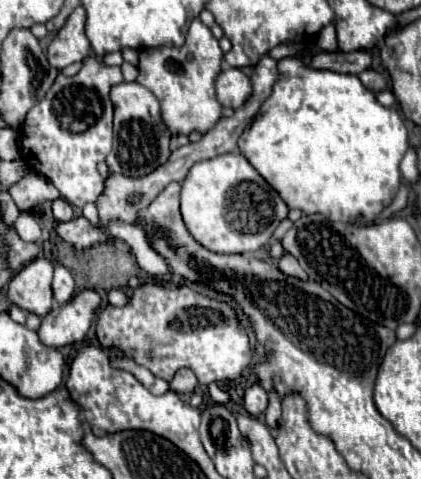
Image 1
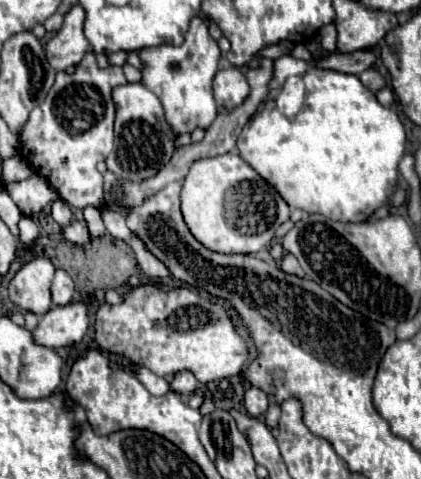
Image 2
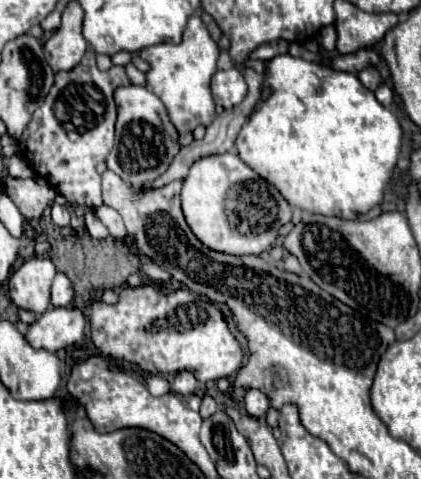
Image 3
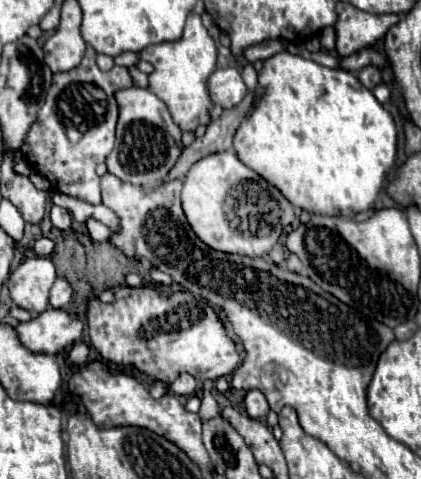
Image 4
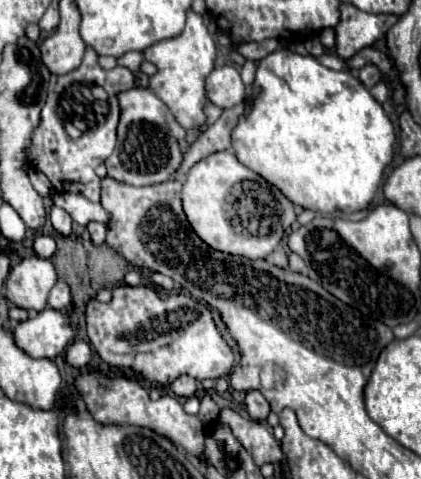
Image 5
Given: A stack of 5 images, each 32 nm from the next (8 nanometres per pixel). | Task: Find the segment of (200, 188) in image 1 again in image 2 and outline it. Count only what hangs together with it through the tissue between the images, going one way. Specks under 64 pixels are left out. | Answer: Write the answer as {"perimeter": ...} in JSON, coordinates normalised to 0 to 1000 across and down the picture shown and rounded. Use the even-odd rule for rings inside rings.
{"perimeter":[[[542,317],[532,326],[485,330],[456,342],[432,384],[432,447],[461,497],[480,505],[494,522],[527,530],[608,530],[622,518],[641,518],[660,472],[689,459],[689,430],[675,422],[651,388],[641,388],[570,330],[570,322]]]}

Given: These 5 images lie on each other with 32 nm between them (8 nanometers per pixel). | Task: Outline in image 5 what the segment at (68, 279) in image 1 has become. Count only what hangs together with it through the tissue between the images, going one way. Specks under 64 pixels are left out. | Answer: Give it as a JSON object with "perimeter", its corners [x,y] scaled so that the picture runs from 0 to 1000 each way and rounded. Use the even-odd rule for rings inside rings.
{"perimeter":[[[133,589],[114,618],[114,639],[128,647],[152,647],[166,635],[166,597],[157,589]]]}

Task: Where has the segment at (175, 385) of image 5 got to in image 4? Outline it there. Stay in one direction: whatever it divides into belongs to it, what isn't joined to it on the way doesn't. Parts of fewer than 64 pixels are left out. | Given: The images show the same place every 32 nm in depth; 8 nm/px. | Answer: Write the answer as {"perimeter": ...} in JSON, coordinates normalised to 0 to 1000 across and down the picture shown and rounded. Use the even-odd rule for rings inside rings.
{"perimeter":[[[428,781],[409,802],[404,802],[404,818],[423,823],[423,827],[456,827],[466,818],[466,789],[451,781]]]}

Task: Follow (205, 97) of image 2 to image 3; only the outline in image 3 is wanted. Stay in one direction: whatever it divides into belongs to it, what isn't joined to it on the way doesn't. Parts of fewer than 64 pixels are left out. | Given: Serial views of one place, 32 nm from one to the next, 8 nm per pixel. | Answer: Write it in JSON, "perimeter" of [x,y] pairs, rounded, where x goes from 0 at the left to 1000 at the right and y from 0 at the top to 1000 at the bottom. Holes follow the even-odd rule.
{"perimeter":[[[451,33],[428,92],[371,92],[328,109],[356,134],[347,184],[366,192],[394,221],[404,251],[428,280],[456,276],[470,259],[494,263],[508,251],[508,209],[499,196],[499,163],[513,150],[518,92],[499,79],[475,33]]]}

